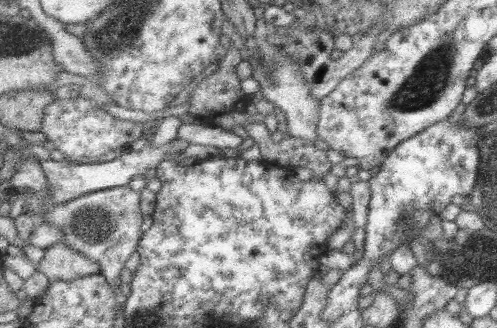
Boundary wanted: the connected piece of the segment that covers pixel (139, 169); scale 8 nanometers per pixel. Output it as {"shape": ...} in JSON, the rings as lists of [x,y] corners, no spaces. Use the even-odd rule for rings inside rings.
{"shape":[[[177,137],[171,143],[165,143],[161,147],[153,147],[147,144],[139,151],[127,151],[118,158],[106,162],[85,162],[77,164],[71,161],[54,161],[53,159],[41,161],[41,166],[45,170],[49,179],[49,189],[51,189],[51,203],[67,203],[71,199],[77,199],[87,193],[95,193],[101,189],[111,189],[129,185],[135,176],[143,176],[149,169],[157,169],[162,161],[173,159],[175,155],[181,155],[181,151],[189,145],[189,141]]]}

